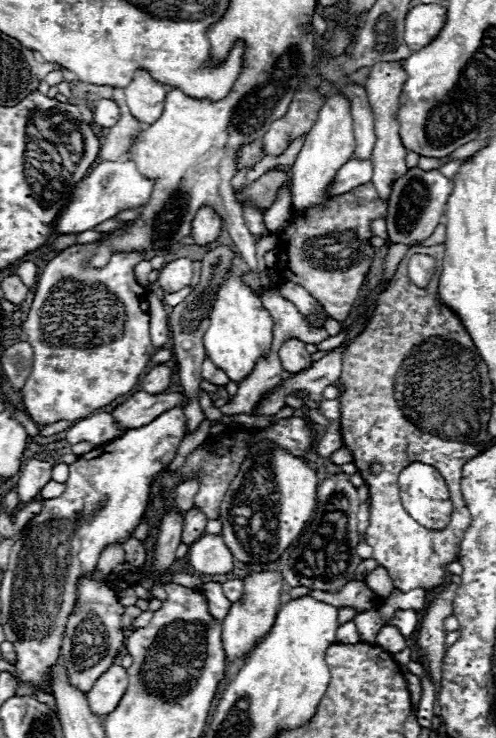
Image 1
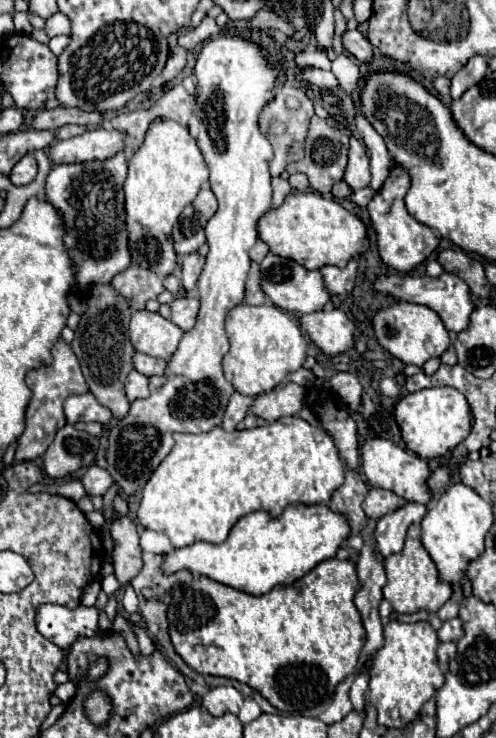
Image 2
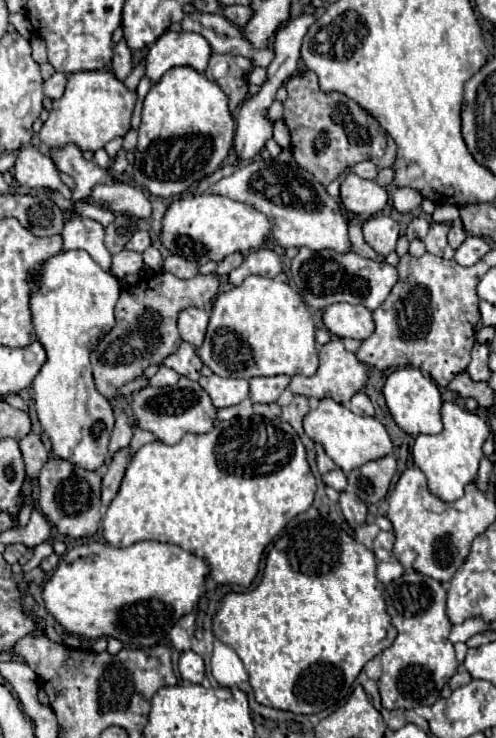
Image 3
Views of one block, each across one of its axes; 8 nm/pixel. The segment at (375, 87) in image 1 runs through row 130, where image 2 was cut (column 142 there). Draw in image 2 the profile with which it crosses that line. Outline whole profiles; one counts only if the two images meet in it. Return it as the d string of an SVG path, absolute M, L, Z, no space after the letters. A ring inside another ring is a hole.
M132 370L126 378L126 396L130 402L140 400L140 398L148 398L148 378L142 376L140 372Z

